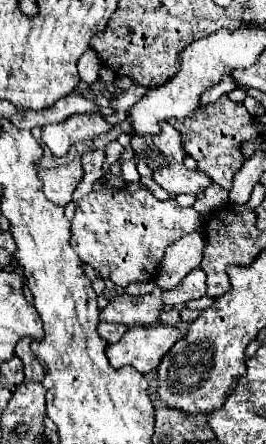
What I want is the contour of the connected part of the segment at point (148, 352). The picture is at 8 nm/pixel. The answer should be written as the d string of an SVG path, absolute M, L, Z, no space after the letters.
M135 326L119 342L107 344L107 358L113 368L133 366L139 374L153 372L169 348L181 338L175 326Z

